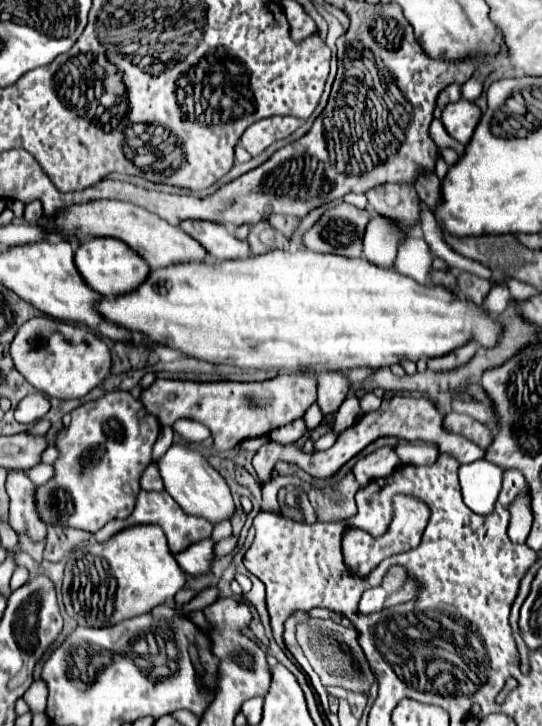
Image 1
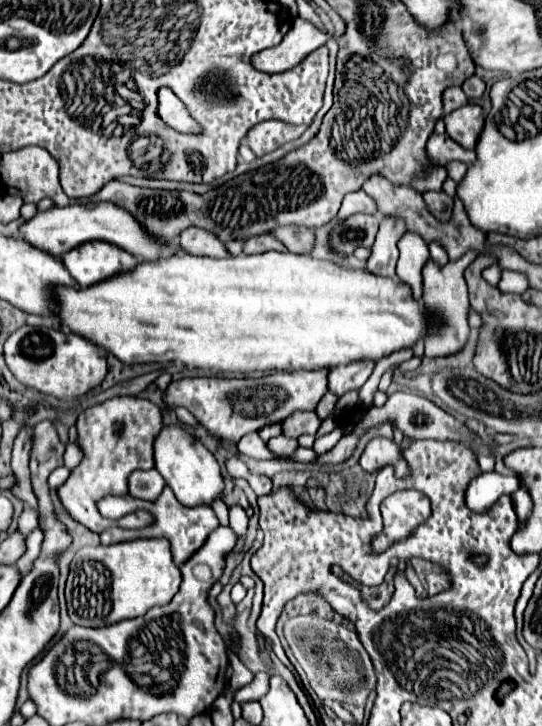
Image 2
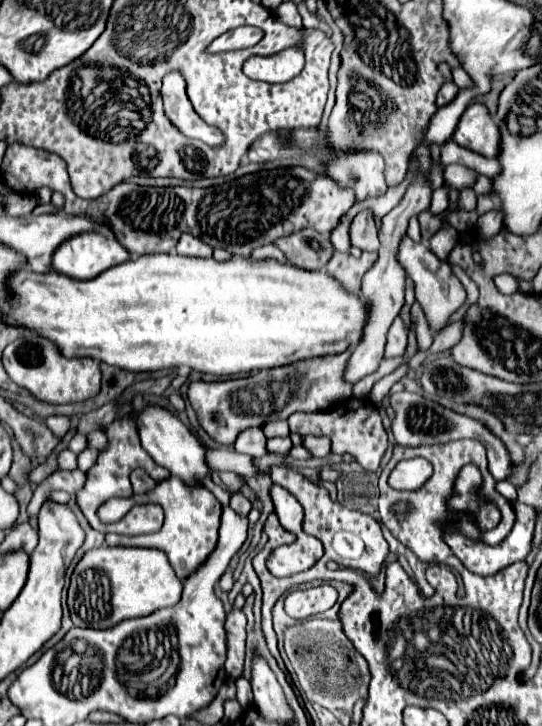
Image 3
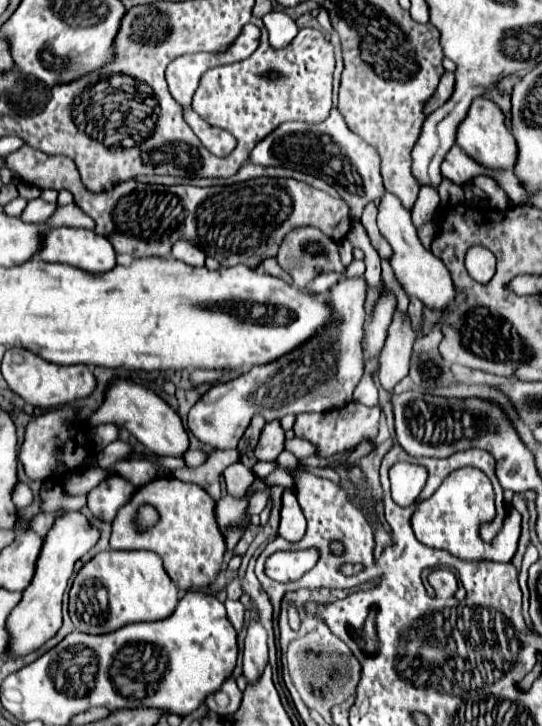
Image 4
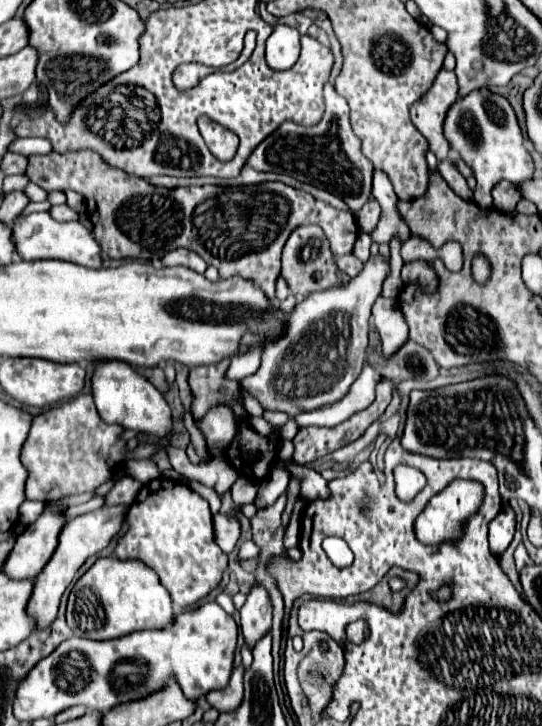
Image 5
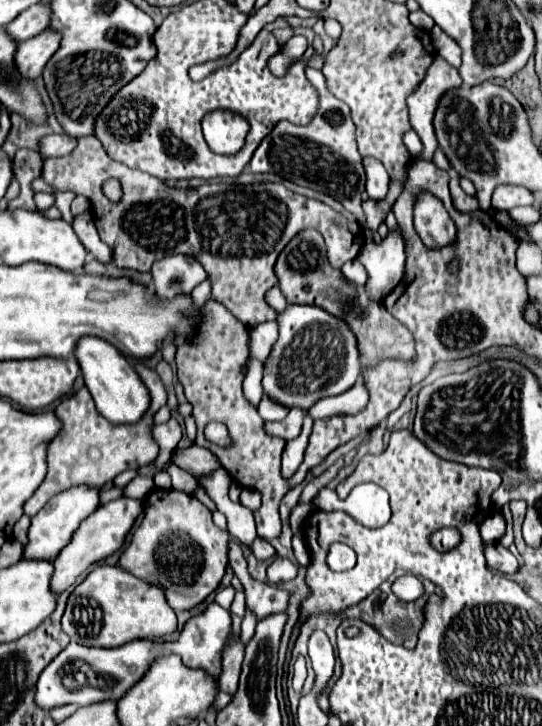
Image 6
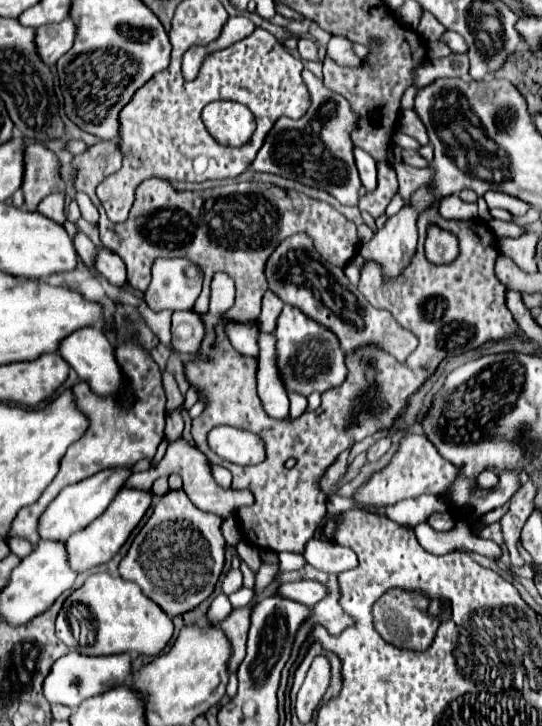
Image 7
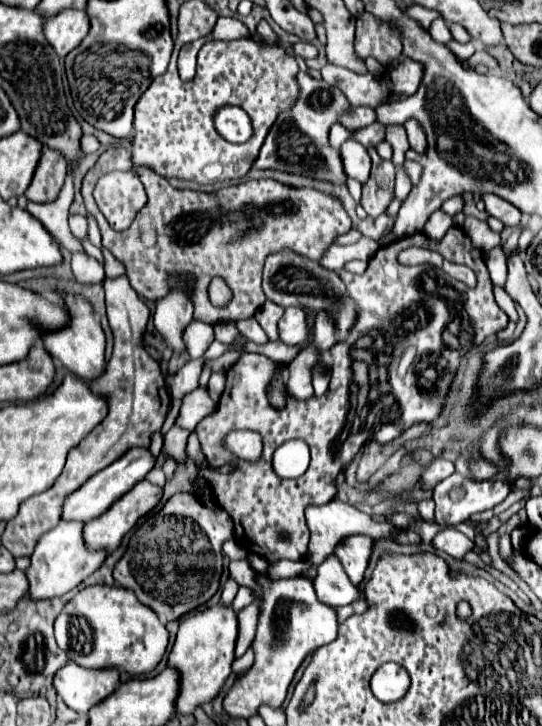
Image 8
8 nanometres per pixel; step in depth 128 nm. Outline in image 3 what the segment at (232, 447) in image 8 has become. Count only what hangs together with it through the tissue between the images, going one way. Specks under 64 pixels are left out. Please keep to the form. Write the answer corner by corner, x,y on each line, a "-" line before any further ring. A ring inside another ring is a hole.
342,352
338,356
324,356
324,358
314,358
314,360
304,360
298,364
288,364
282,368
272,368
272,370
262,370
256,376
248,378
238,378
238,380
224,380
224,382
190,382
188,386
188,400
196,412
198,422
202,428
220,444
234,444
236,436
246,430
246,428
256,428
264,426
272,418
286,420
290,414
302,410
302,412
316,412
316,410
326,410
332,400
348,400
352,392
352,384
346,384
342,380
344,366
348,360
350,352

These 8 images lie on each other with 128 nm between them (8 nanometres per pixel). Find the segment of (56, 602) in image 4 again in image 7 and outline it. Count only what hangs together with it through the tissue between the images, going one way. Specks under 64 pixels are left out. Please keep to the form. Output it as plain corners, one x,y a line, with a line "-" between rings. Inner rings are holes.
124,488
120,490
114,500
110,502
110,506
106,508
106,512
102,516
98,516
94,522
90,522
86,528
78,530
74,536
68,538
66,542
66,552
68,552
68,564
70,570
80,572
80,570
90,570
94,566
100,566
108,560
112,560
112,556
122,548
122,544
128,540
130,532
138,526
138,522
142,520
142,516
146,514
148,506
152,502
152,496
148,492
140,492
140,490
130,490

